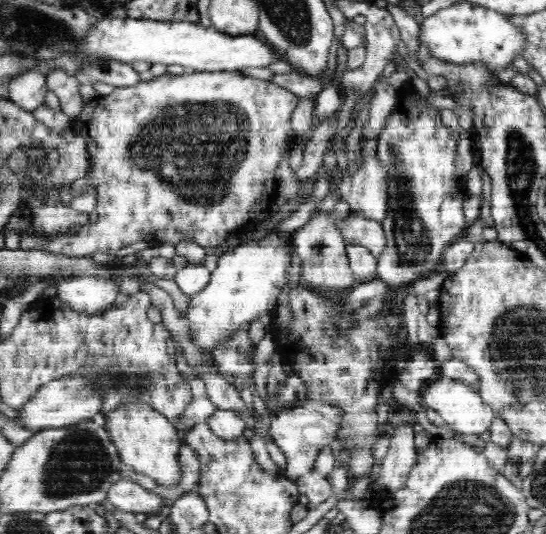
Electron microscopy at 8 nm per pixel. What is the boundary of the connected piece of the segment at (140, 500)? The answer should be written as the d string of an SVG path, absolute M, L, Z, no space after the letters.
M122 478L110 486L107 499L116 509L151 515L159 512L162 497L154 490L142 488L130 478Z

